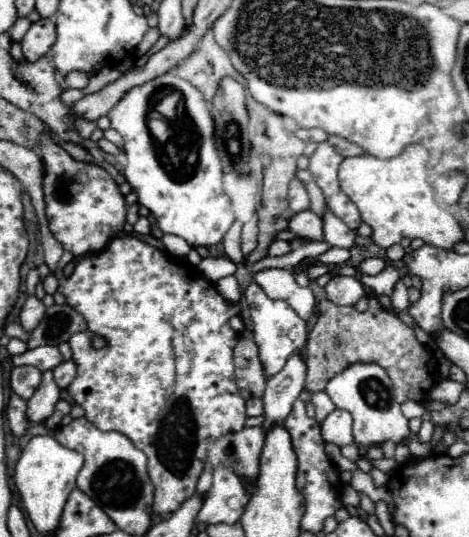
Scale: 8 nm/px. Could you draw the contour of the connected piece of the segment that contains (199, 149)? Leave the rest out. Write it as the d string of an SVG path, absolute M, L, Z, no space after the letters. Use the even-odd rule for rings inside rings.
M168 72L156 80L150 80L142 86L134 86L128 94L124 94L124 98L110 110L108 114L112 128L118 130L124 138L124 152L126 152L126 168L124 168L124 176L130 182L132 190L138 194L138 202L142 206L146 206L158 222L158 228L164 234L176 234L180 238L184 238L192 248L198 246L214 246L218 244L224 234L230 230L232 222L234 222L234 212L230 206L230 198L224 194L222 190L222 164L220 158L216 154L216 146L214 146L214 126L212 126L212 116L210 116L210 104L202 98L202 94L186 80L178 78L176 74ZM178 90L182 94L182 108L186 118L190 118L192 128L176 128L182 126L182 122L176 118L174 122L170 122L174 128L174 136L166 142L166 144L158 144L158 140L150 134L146 122L148 122L148 112L150 106L154 106L156 102L160 102L164 96L168 96L170 92Z

